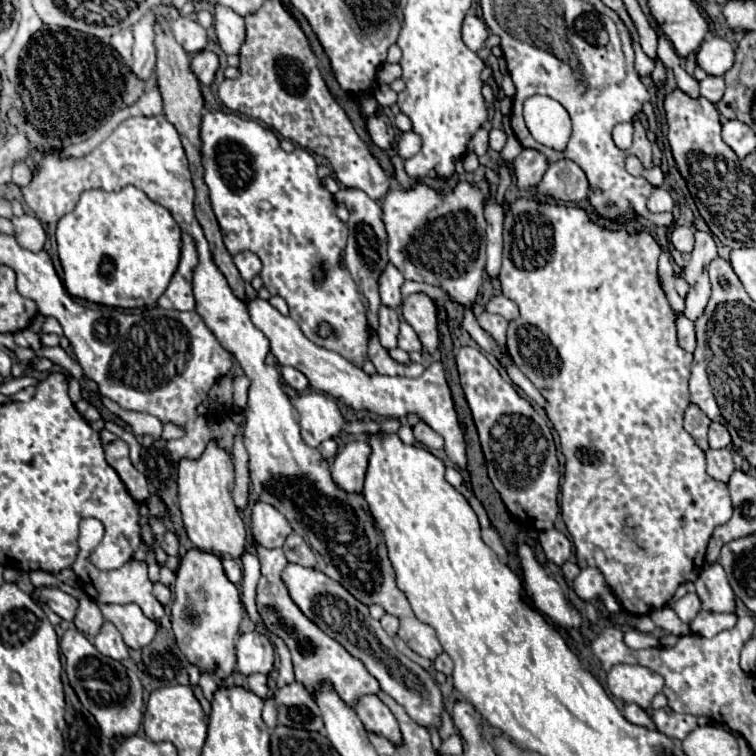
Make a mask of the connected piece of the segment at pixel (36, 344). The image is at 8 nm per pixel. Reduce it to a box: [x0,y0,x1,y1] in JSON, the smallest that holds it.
[15,330,41,350]

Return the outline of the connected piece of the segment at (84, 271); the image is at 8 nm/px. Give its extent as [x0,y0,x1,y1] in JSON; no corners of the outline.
[57,186,181,308]

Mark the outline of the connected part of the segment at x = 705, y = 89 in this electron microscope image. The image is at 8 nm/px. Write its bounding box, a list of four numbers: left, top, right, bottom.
[699,76,725,104]

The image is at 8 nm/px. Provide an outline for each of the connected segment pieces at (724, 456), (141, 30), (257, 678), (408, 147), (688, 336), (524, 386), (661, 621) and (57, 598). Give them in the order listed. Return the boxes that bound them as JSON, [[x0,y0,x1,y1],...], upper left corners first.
[[705,448,735,482],[131,12,157,82],[247,674,269,698],[397,132,421,160],[677,314,695,352],[507,366,547,408],[649,606,691,636],[35,588,79,622]]

